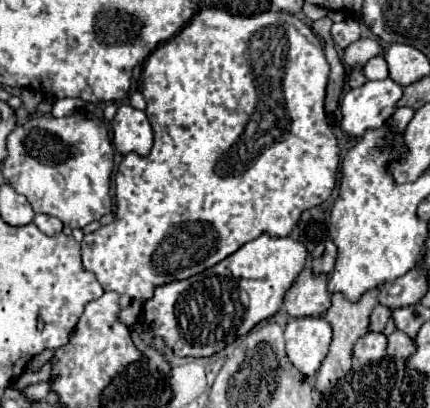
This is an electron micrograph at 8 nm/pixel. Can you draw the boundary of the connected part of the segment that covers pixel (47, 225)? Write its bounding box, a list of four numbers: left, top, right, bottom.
[34,215,62,235]

